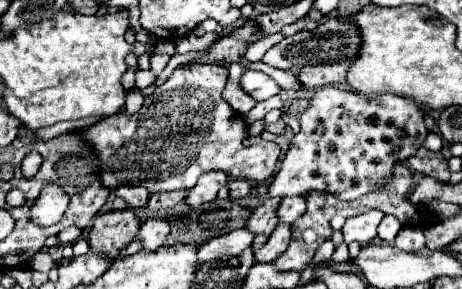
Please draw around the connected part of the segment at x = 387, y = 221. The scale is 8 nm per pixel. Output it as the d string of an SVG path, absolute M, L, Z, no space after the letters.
M385 215L379 225L379 237L383 241L393 241L399 229L401 229L401 223L397 223L397 219L393 219L391 215Z

